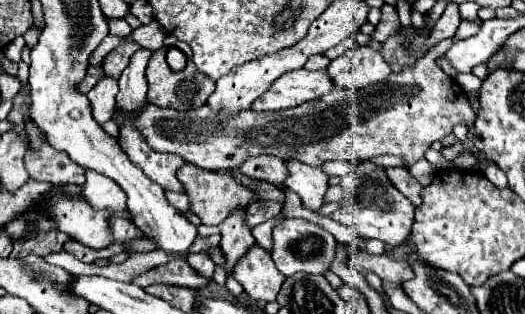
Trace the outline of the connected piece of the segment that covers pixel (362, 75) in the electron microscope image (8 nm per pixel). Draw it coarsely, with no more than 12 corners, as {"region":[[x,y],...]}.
{"region":[[370,46],[328,64],[336,86],[358,90],[380,82],[390,66]]}

